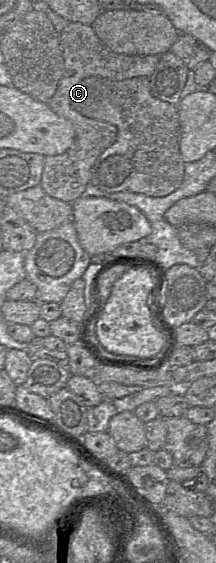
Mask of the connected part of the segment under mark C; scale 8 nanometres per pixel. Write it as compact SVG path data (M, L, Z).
M70 22L60 32L60 46L64 59L64 74L48 105L58 116L70 121L75 130L73 145L64 153L47 156L41 177L40 186L53 198L72 203L81 197L90 181L90 173L99 156L117 139L117 127L111 123L90 118L90 113L97 113L100 109L101 85L108 85L106 81L122 81L133 77L150 77L155 71L160 55L125 55L109 50L98 38L91 25L80 22Z

